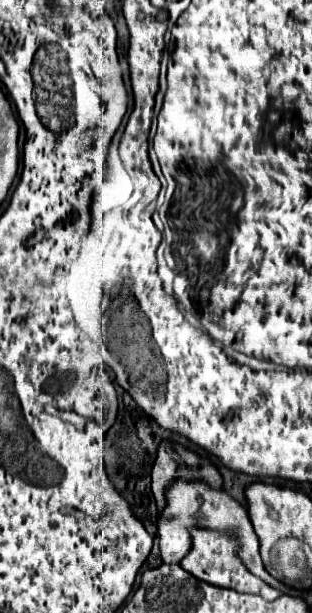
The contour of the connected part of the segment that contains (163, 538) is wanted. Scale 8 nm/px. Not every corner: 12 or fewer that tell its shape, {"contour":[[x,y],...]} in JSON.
{"contour":[[171,480],[157,514],[163,562],[179,562],[187,528],[241,538],[241,560],[293,596],[259,554],[247,508],[203,480]]}

